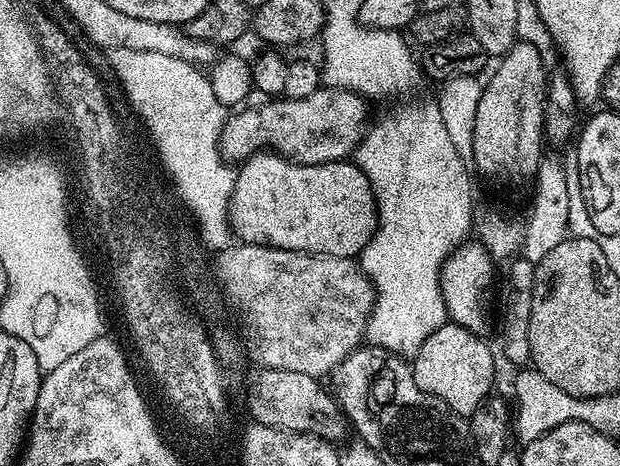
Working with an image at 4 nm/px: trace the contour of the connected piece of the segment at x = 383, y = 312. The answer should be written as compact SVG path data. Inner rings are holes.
M437 103L430 104L410 104L403 112L398 112L395 116L386 116L379 124L371 123L362 134L362 140L352 153L353 163L358 165L360 171L368 178L368 182L374 191L374 197L378 203L378 229L372 234L372 238L364 246L360 253L360 263L362 269L366 271L366 276L374 286L374 309L370 312L370 317L366 323L365 339L375 348L387 348L389 352L397 352L403 357L413 357L415 352L420 350L420 346L440 326L447 323L446 306L441 290L442 264L459 244L463 243L471 235L472 217L475 213L476 202L474 202L474 192L470 189L471 169L460 158L456 146L452 146L452 137L444 127L444 118L440 118L440 110Z

